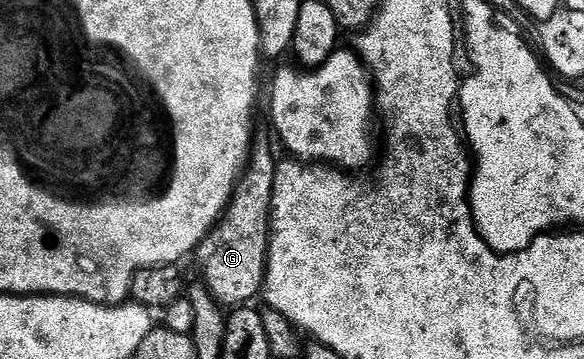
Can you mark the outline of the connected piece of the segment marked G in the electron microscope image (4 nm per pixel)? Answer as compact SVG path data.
M256 141L251 152L251 159L247 164L247 171L242 175L239 191L234 195L227 215L218 223L217 227L201 241L201 268L205 271L205 284L209 292L214 296L218 305L240 309L262 295L265 287L265 269L269 267L269 233L273 219L273 175L277 172L278 161L273 160L273 148L267 141Z

